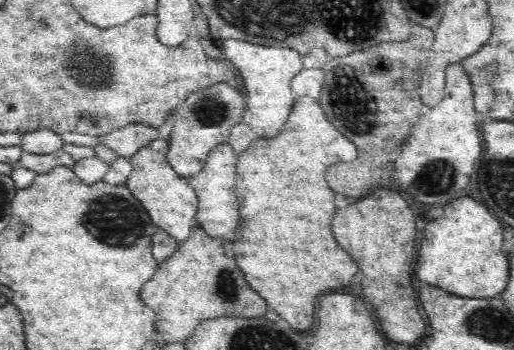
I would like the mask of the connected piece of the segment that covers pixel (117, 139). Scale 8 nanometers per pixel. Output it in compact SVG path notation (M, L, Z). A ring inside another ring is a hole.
M130 123L121 129L107 133L107 135L87 135L86 133L67 131L59 133L59 136L65 144L71 143L71 145L91 147L92 149L97 145L105 145L113 150L118 157L125 158L130 158L139 152L149 141L160 138L157 128L145 123Z

